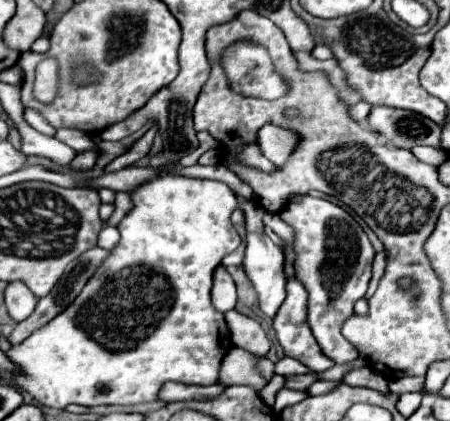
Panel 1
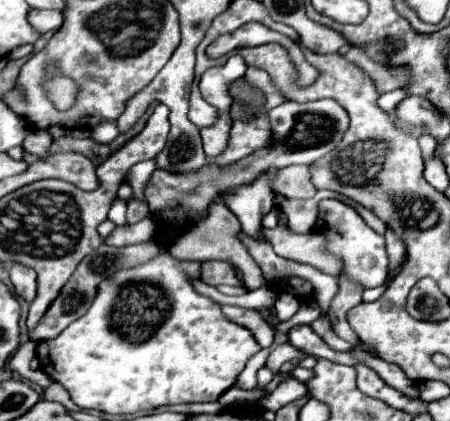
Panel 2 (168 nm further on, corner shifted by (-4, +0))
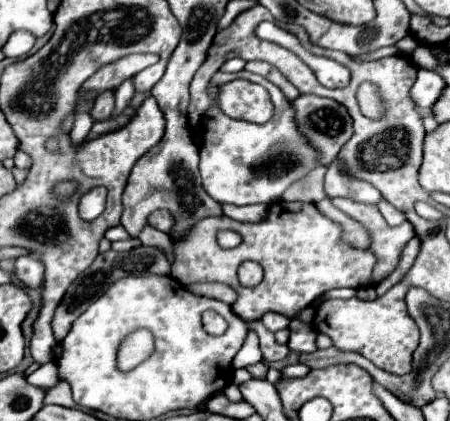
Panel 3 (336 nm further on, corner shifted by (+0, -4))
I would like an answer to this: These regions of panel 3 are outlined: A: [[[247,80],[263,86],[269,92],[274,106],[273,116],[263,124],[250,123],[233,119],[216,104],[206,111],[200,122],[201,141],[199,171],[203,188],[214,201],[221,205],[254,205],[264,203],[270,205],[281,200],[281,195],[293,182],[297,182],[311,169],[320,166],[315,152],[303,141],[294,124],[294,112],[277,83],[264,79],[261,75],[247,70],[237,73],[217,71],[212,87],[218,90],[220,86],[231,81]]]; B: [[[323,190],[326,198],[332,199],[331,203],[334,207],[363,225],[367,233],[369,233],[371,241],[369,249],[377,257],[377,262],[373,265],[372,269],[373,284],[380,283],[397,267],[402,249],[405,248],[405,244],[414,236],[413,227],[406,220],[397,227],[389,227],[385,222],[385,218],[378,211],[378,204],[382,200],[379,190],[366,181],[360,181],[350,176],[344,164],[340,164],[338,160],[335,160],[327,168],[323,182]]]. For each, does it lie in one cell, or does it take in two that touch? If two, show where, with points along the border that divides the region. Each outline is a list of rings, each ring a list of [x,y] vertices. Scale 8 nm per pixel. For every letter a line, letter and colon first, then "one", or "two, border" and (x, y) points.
A: one
B: two, border (332, 200), (335, 197), (346, 197), (356, 202), (377, 206)

